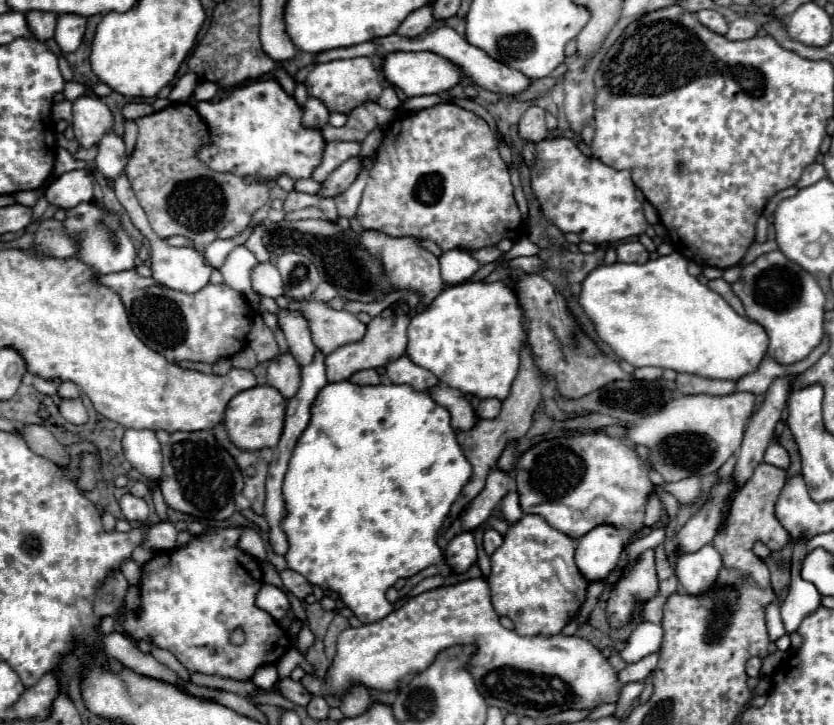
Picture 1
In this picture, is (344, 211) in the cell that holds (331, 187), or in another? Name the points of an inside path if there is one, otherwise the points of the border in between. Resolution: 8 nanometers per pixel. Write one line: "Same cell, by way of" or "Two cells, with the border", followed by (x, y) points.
Two cells, with the border (334, 198), (336, 196), (339, 196), (341, 193), (344, 193), (357, 180), (357, 177), (362, 173), (362, 170), (364, 169), (366, 161)

